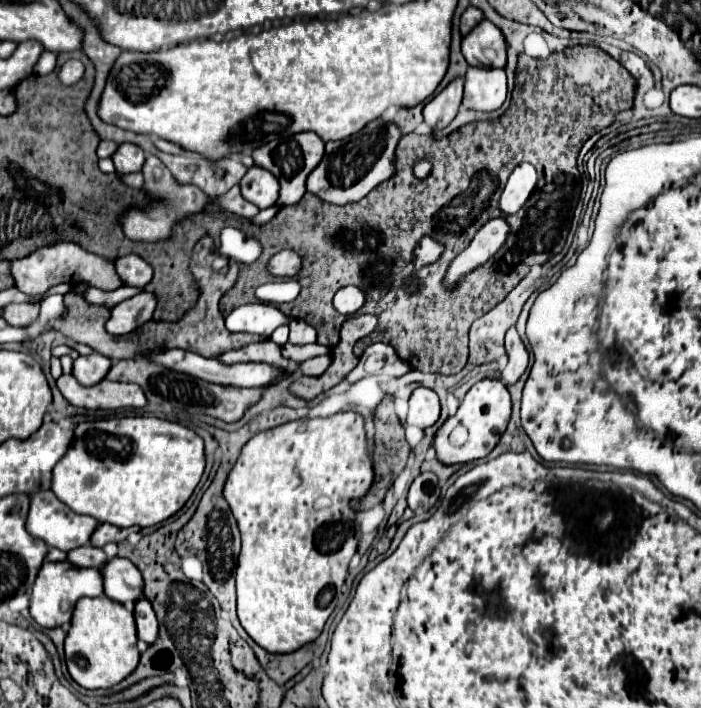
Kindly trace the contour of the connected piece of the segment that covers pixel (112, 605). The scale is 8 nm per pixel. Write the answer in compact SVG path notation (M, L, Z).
M104 595L96 599L84 597L74 609L72 625L64 643L68 673L84 689L110 689L136 669L140 661L136 643L134 615L126 605L116 605L116 601L108 601Z

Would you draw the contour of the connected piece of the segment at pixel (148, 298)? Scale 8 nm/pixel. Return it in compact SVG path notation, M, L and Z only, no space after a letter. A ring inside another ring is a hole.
M140 291L132 299L118 303L112 309L112 315L106 323L108 333L126 335L126 333L138 329L140 325L144 325L146 321L152 319L154 307L156 307L156 297L152 293L146 293L146 291Z

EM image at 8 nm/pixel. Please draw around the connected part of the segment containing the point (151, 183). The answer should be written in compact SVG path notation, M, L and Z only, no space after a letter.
M150 155L144 163L144 191L154 195L154 197L160 197L160 201L154 201L146 211L128 211L124 217L122 217L122 227L124 227L124 233L126 237L134 239L134 241L162 241L164 237L168 237L168 233L172 231L172 225L184 217L184 213L200 213L200 209L204 209L206 205L206 197L204 193L200 193L200 189L196 189L194 185L178 185L170 171L166 169L164 163L160 163L158 157Z

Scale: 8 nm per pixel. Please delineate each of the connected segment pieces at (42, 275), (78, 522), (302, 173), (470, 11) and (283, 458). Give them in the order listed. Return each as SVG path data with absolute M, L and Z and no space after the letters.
M72 243L44 247L44 249L38 249L36 253L28 255L26 259L12 261L12 275L14 275L16 287L30 297L30 303L40 303L42 297L46 295L46 291L58 283L69 285L86 283L86 285L98 287L102 291L114 291L122 285L122 279L118 277L112 259L84 253L84 249L78 249L78 245L72 245Z
M40 491L40 493L32 495L26 529L28 529L34 537L46 541L50 547L56 547L56 549L60 549L60 551L72 551L72 549L76 549L76 547L88 545L88 543L90 543L90 535L94 533L96 527L98 527L98 521L96 521L96 519L74 513L74 511L68 509L52 491Z
M298 133L294 137L288 137L286 141L270 141L252 153L254 163L274 173L274 177L280 181L280 199L276 203L278 207L294 205L296 201L300 201L300 197L306 193L306 177L320 163L322 155L324 141L316 133Z
M468 7L464 13L462 13L462 19L460 19L460 33L462 35L468 35L470 29L474 29L476 23L480 23L484 17L484 13L480 9L474 9L474 7Z
M354 411L290 421L254 435L244 445L228 475L224 497L242 533L242 551L236 569L238 619L262 649L278 655L292 653L316 641L322 633L326 619L338 605L350 559L360 543L352 503L368 493L372 481L374 471L366 449L364 417Z

